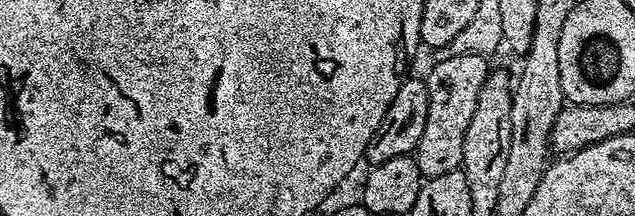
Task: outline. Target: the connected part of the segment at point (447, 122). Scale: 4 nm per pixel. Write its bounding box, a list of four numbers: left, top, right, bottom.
[414,55,490,178]

